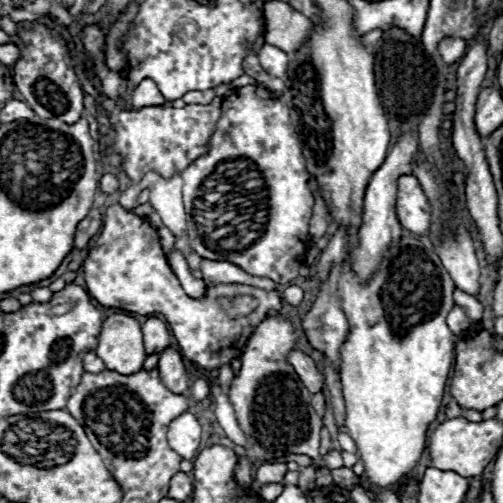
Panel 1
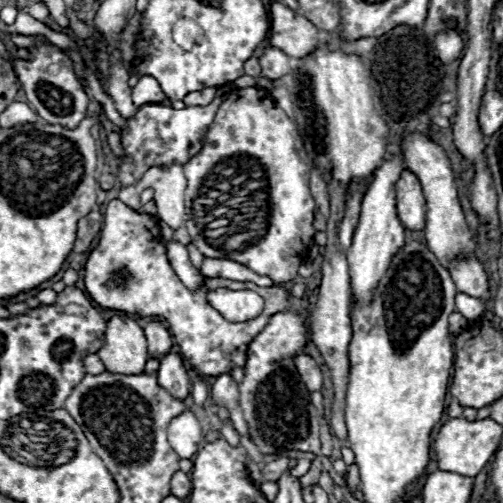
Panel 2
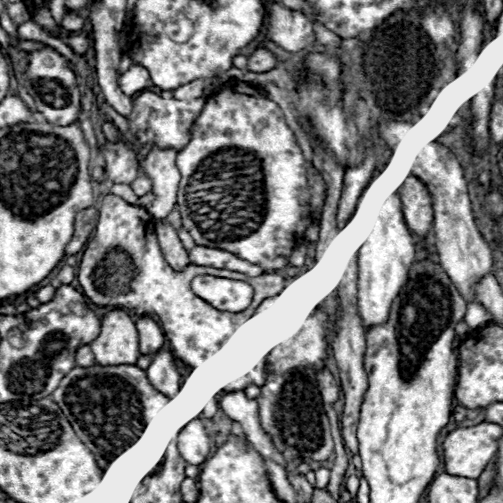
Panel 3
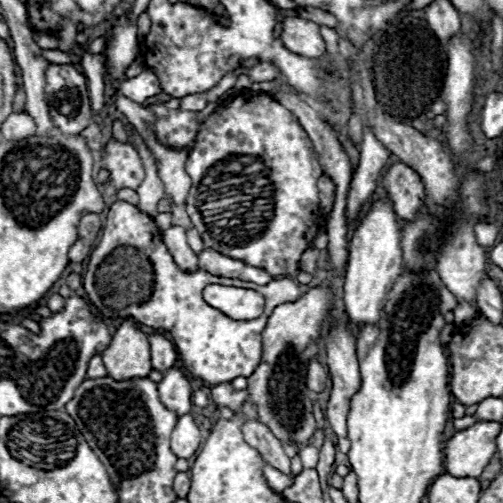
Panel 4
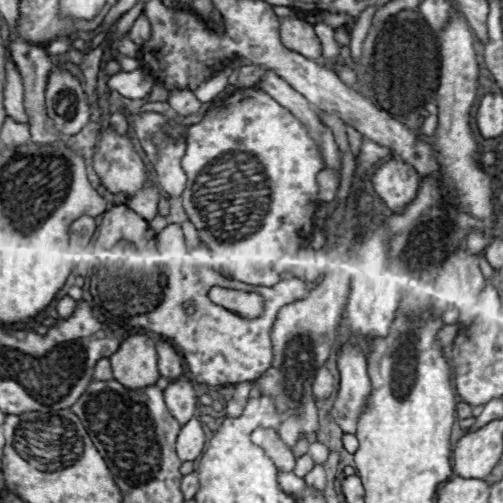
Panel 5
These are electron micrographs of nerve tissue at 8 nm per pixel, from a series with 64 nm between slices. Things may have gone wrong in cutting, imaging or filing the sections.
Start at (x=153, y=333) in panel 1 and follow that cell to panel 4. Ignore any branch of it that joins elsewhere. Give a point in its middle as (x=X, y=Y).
(x=163, y=352)

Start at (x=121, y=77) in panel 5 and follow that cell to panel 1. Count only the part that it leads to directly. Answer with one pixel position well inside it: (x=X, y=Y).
(x=147, y=94)

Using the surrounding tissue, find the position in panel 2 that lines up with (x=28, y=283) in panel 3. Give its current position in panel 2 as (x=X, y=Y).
(x=33, y=288)

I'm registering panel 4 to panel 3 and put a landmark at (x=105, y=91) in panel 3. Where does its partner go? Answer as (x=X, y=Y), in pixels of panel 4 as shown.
(x=114, y=99)

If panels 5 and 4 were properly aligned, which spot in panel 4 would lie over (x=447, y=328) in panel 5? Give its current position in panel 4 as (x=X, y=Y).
(x=442, y=327)

